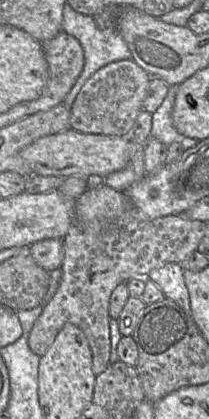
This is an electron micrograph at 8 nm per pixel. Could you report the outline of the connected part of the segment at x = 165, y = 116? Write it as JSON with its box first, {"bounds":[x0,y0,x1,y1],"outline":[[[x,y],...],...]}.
{"bounds":[151,85,184,146],"outline":[[[178,85],[170,86],[161,106],[152,114],[151,137],[159,140],[166,146],[169,146],[174,141],[182,142],[184,137],[176,130],[172,120],[172,110],[177,89]]]}

